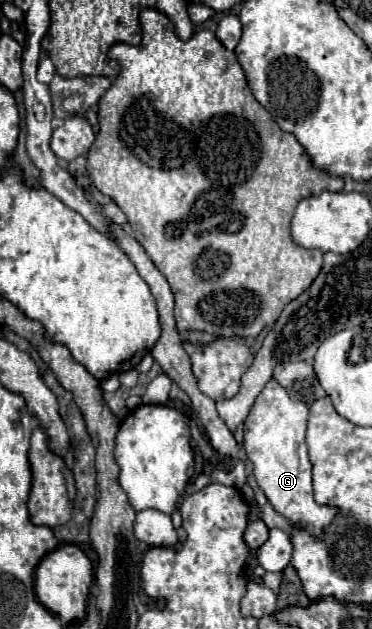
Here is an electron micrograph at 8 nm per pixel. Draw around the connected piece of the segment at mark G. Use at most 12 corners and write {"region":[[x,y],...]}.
{"region":[[271,380],[245,452],[273,508],[315,538],[337,510],[313,500],[309,406]]}

